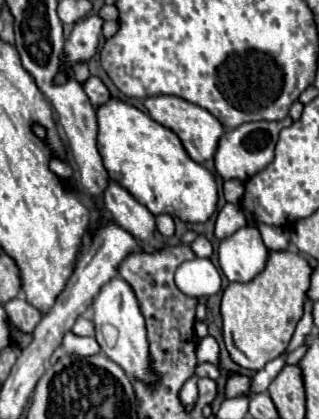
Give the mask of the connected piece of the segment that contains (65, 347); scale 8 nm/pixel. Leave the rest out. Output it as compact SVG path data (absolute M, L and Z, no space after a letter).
M66 332L62 344L56 348L56 352L52 354L50 362L54 364L56 360L60 360L62 356L94 356L100 352L100 344L96 342L96 338L82 338L76 336L74 332Z

